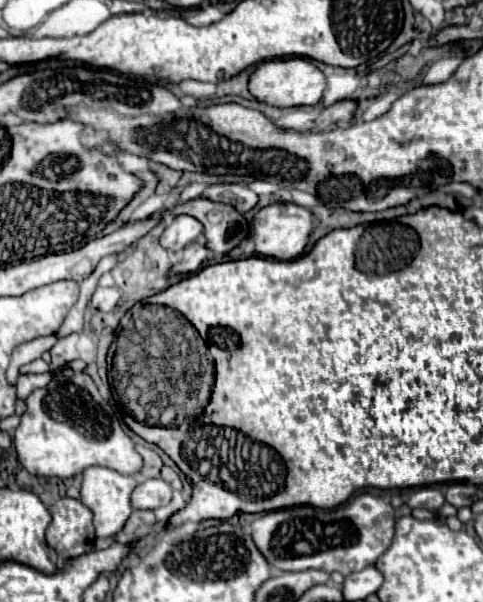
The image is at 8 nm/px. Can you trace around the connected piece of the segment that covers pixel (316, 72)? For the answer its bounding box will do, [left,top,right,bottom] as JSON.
[250,57,326,107]

